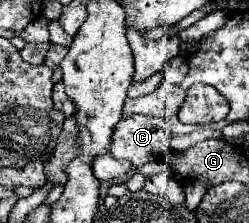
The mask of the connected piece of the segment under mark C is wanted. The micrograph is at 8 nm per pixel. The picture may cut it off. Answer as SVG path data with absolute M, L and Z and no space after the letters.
M132 115L122 117L112 135L110 155L116 159L126 159L134 167L148 161L162 159L170 151L172 131L170 125L160 117Z

